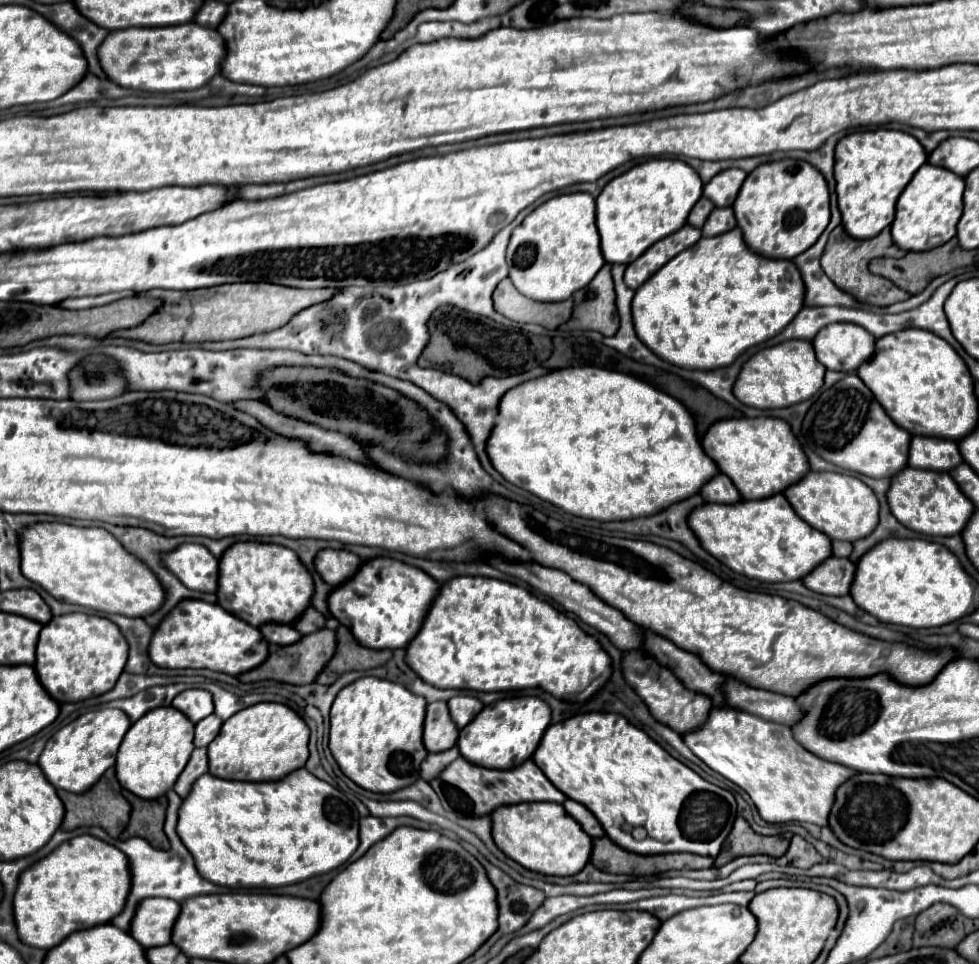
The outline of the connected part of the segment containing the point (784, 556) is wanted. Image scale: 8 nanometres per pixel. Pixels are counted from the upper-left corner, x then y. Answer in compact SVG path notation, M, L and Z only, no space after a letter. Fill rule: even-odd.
M781 494L737 504L703 504L689 514L689 526L709 554L733 572L759 582L801 580L831 554L831 540L801 522Z

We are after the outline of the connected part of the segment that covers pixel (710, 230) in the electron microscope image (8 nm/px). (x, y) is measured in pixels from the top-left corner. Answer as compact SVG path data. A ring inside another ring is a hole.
M715 208L713 214L709 214L701 232L703 232L705 238L711 238L711 236L719 236L719 234L729 232L735 226L737 226L737 222L735 222L733 208Z

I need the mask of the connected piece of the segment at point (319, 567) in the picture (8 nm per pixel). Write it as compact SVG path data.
M325 548L315 556L315 570L329 586L339 586L359 568L361 558L347 550Z

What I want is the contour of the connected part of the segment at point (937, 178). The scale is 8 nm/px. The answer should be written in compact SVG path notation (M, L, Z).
M931 164L921 166L897 200L895 220L891 224L893 242L907 252L923 252L949 242L955 236L955 226L963 212L963 186L963 178L945 168Z

